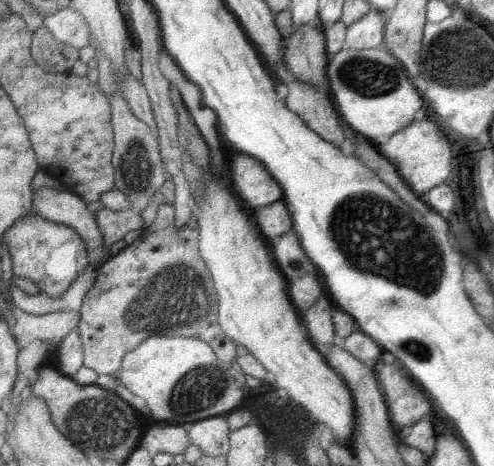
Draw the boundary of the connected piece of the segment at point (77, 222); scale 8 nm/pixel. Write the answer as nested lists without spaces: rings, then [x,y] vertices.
[[[38,188],[32,194],[32,206],[38,216],[54,222],[54,224],[68,224],[76,230],[76,234],[86,242],[86,258],[90,264],[100,266],[102,262],[110,260],[108,250],[102,246],[102,232],[96,224],[94,212],[86,210],[86,202],[70,194],[68,190],[60,192],[58,188]]]

